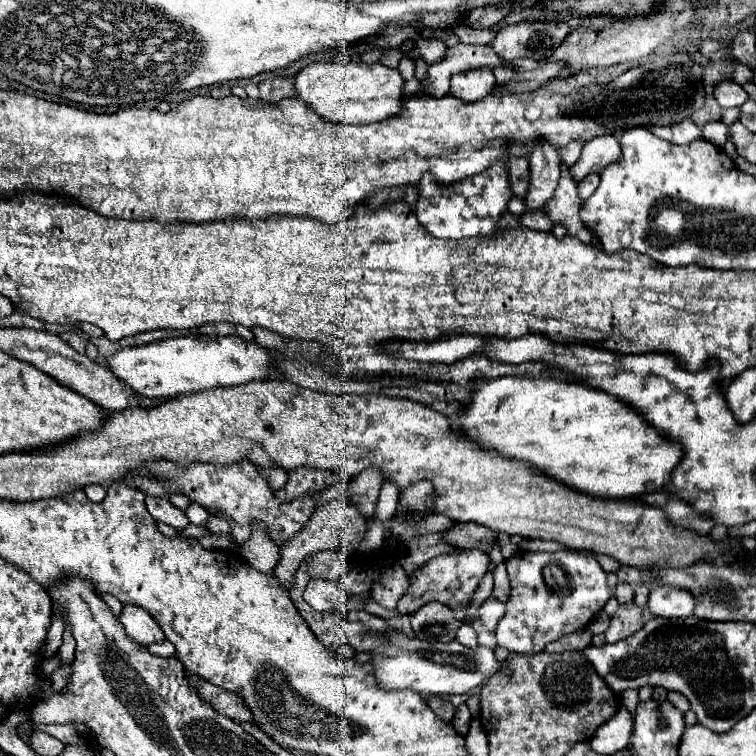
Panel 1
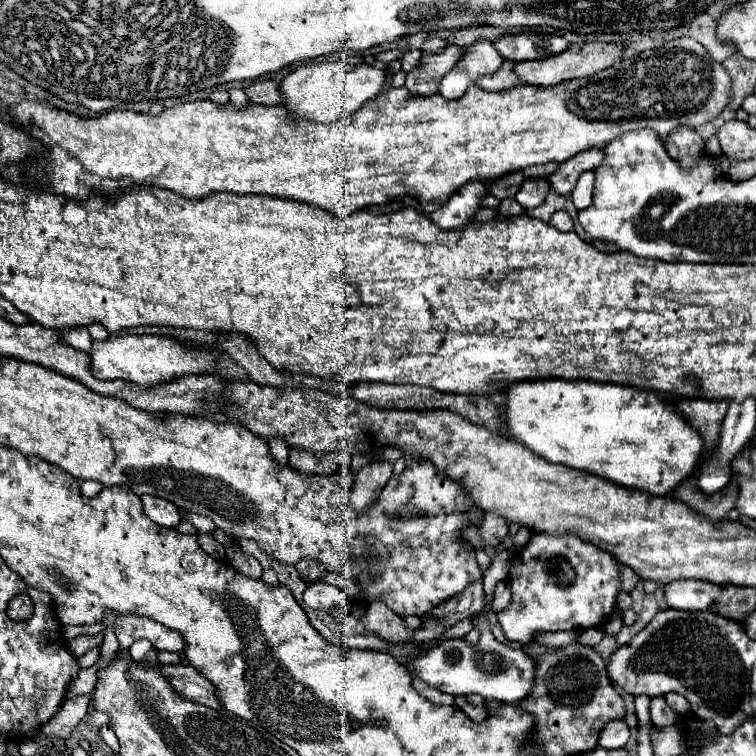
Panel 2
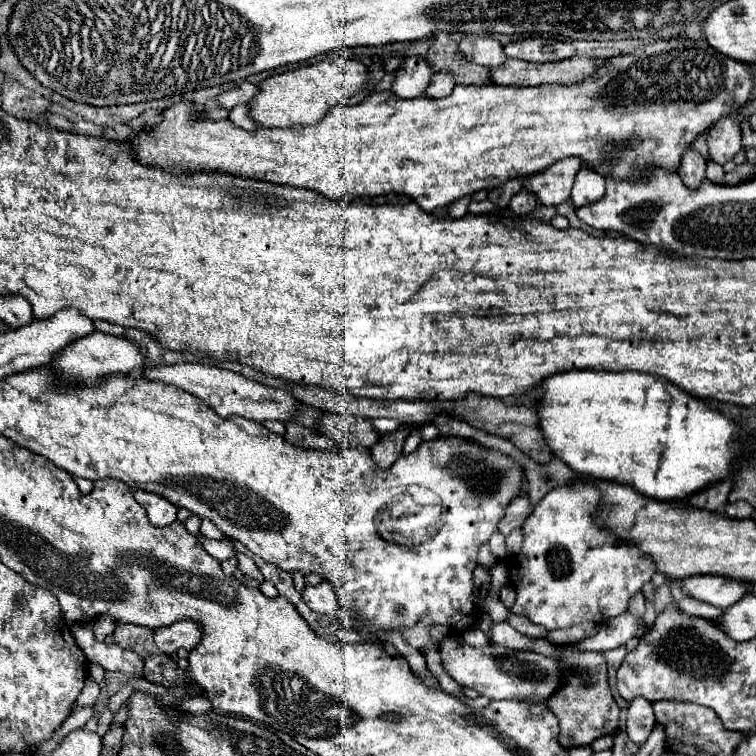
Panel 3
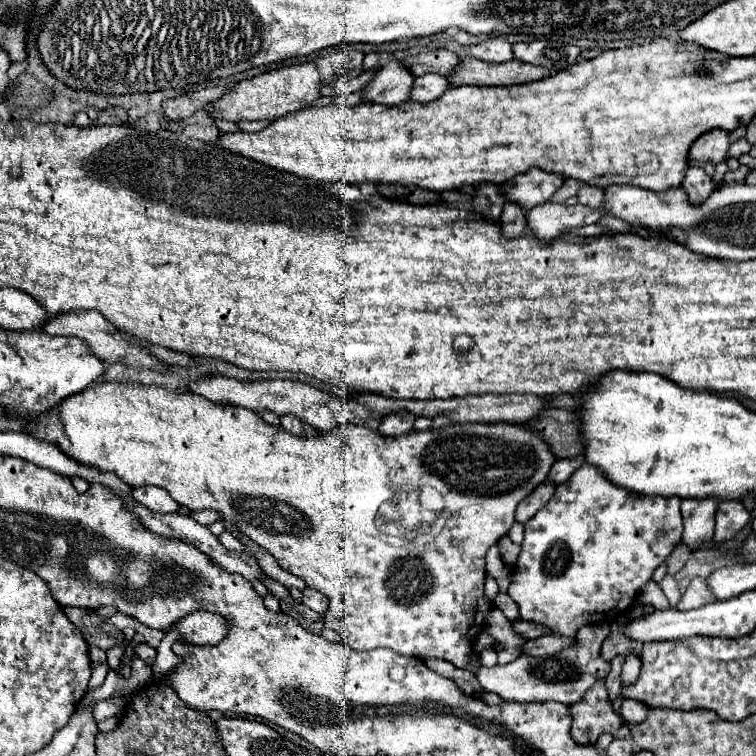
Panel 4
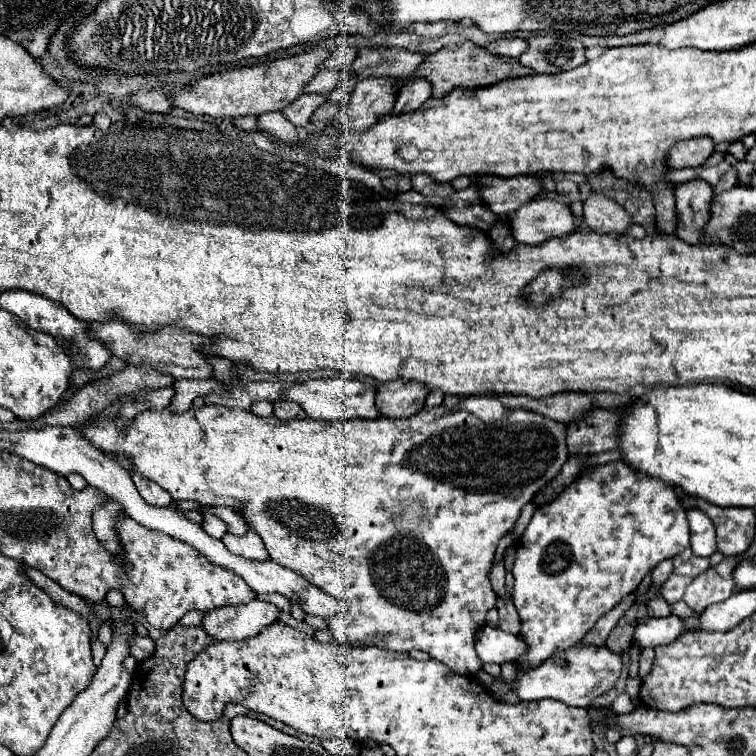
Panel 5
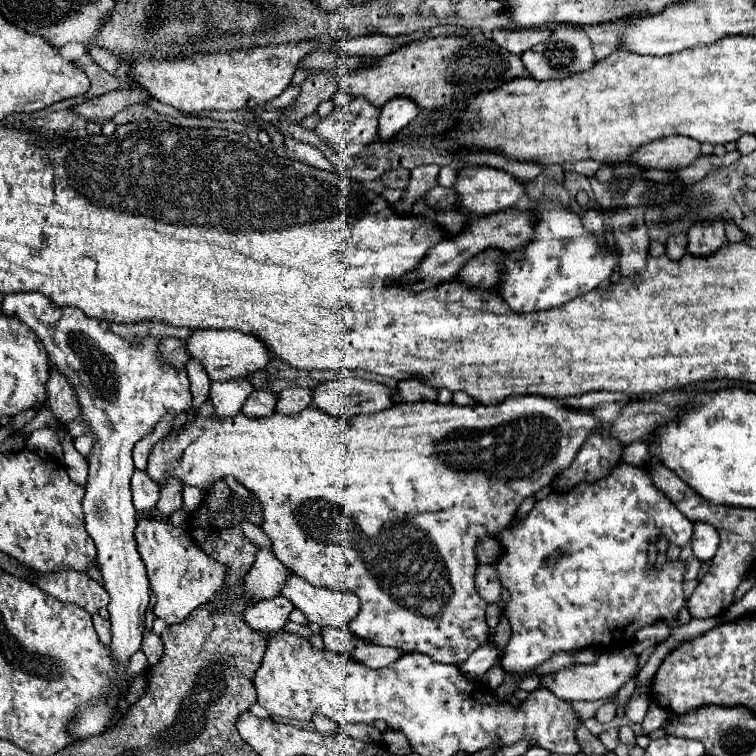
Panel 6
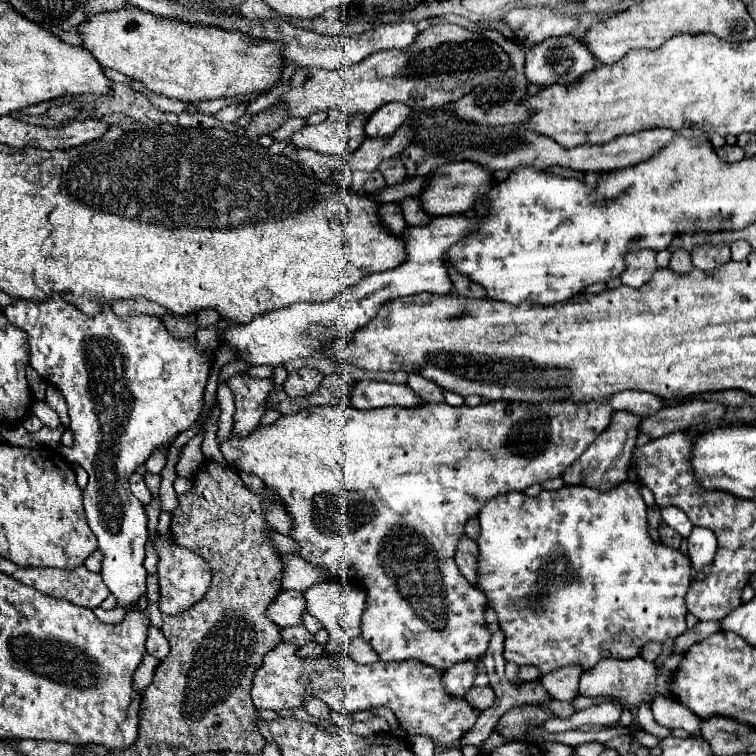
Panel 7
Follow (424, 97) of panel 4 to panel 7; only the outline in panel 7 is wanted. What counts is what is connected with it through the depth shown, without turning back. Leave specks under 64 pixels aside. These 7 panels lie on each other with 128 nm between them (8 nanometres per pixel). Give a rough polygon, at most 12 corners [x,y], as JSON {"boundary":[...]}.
{"boundary":[[384,104],[364,130],[370,138],[394,134],[408,118],[406,104]]}

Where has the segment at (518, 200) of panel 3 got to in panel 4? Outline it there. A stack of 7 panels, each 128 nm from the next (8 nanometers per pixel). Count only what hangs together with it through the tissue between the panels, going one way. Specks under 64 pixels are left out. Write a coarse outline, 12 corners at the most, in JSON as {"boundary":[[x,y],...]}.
{"boundary":[[506,202],[500,218],[504,236],[522,236],[528,210]]}

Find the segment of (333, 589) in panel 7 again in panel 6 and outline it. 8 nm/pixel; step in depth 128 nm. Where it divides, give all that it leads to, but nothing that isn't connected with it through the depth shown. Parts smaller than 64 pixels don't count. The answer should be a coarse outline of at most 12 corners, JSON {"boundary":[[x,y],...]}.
{"boundary":[[298,574],[280,596],[310,622],[348,624],[360,606],[352,592],[316,588]]}

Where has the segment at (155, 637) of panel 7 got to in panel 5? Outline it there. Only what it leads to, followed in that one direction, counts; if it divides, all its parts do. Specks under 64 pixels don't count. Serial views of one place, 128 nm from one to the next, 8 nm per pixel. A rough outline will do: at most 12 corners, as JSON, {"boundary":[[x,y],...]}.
{"boundary":[[134,636],[130,656],[142,662],[154,654],[150,638]]}

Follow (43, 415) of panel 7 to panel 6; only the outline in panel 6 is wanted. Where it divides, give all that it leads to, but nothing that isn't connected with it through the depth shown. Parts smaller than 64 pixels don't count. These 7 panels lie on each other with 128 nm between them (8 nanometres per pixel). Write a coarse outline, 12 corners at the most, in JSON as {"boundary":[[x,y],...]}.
{"boundary":[[62,434],[64,464],[72,482],[84,486],[88,462]]}

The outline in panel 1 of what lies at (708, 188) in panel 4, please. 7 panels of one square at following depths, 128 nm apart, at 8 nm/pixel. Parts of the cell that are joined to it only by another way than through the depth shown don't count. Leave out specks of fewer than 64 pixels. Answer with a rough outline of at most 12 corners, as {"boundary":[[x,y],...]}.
{"boundary":[[690,118],[666,128],[646,126],[672,144],[688,144],[702,136]]}

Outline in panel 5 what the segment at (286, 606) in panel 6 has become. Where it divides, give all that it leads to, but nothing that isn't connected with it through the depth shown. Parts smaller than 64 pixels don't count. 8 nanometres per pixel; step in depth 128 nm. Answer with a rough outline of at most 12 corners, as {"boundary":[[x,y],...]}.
{"boundary":[[270,602],[208,610],[204,632],[244,640],[278,620]]}

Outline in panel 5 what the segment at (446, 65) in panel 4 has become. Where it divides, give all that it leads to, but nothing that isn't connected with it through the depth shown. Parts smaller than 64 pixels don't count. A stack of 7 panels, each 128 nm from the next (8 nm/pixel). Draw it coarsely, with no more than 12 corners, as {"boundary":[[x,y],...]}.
{"boundary":[[364,48],[340,70],[358,76],[408,78],[426,58],[406,48]]}

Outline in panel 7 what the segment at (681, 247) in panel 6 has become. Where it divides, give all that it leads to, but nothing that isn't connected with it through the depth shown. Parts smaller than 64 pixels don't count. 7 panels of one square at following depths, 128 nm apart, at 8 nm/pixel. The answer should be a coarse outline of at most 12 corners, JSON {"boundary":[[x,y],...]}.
{"boundary":[[676,248],[670,268],[678,274],[688,274],[694,268],[690,254]]}

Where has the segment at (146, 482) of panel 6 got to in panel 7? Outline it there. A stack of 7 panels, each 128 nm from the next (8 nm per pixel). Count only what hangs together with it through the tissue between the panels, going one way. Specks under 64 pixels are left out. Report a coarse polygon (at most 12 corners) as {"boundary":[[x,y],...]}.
{"boundary":[[132,474],[130,490],[144,504],[150,504],[152,494],[142,474]]}

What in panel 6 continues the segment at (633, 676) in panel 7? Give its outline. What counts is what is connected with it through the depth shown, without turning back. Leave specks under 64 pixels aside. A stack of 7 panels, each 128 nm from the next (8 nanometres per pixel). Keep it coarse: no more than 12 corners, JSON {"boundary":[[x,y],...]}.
{"boundary":[[604,650],[594,664],[544,674],[562,700],[600,700],[638,674],[636,654]]}

